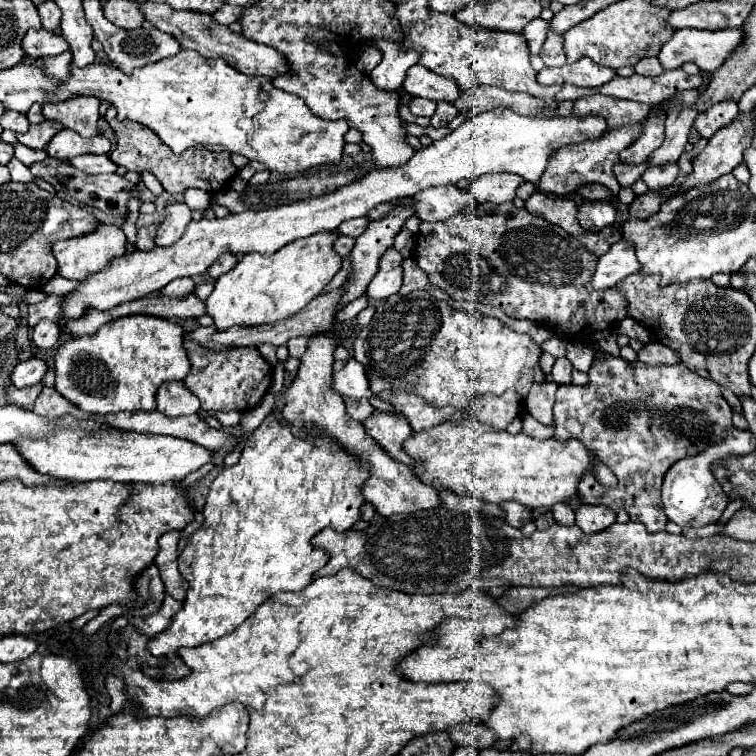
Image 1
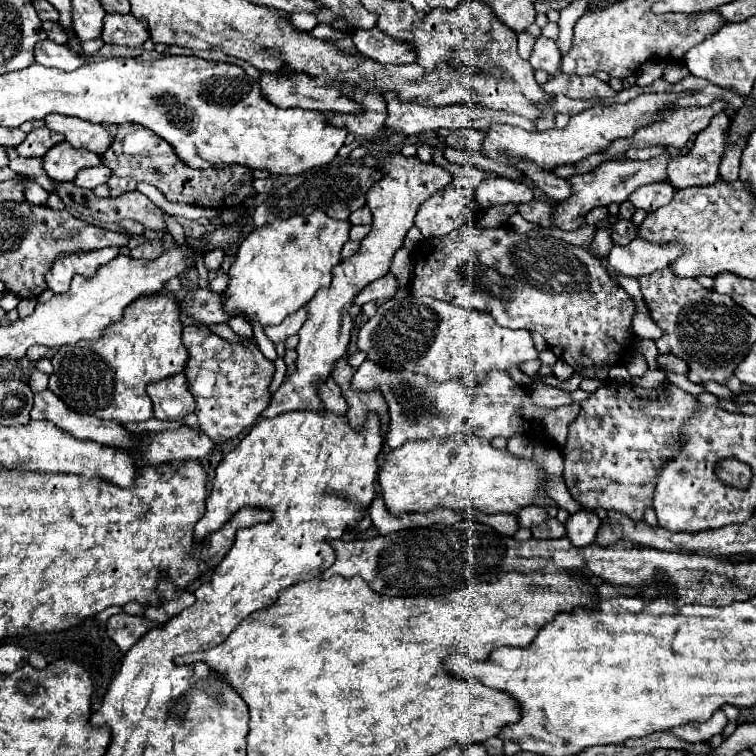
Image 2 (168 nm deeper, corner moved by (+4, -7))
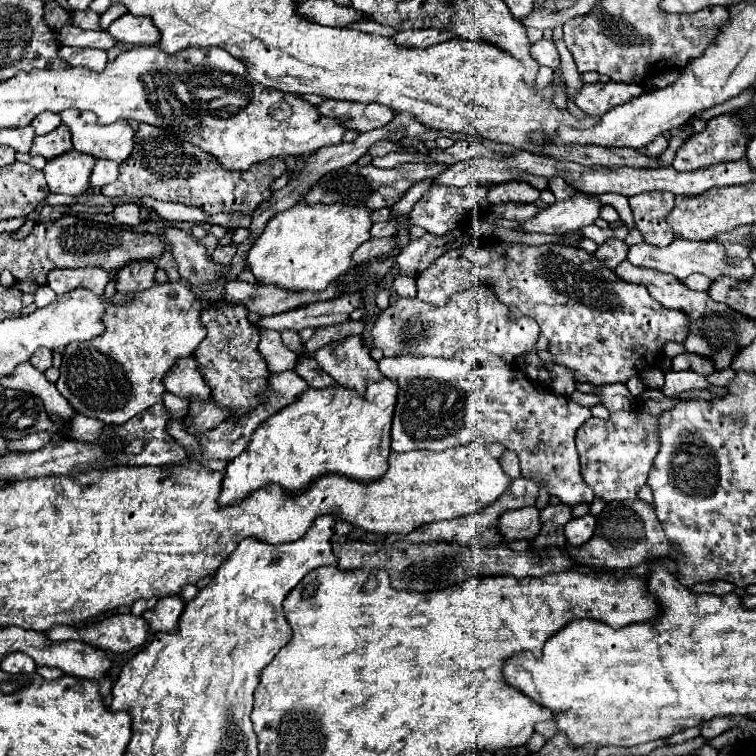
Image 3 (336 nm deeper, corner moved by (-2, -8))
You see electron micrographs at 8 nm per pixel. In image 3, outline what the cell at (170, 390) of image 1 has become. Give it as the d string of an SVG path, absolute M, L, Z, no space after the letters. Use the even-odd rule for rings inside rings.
M193 356L177 360L175 366L167 372L163 384L167 392L181 398L195 396L203 402L209 400L209 384L205 382L205 376L201 374L201 368L197 366L197 360Z

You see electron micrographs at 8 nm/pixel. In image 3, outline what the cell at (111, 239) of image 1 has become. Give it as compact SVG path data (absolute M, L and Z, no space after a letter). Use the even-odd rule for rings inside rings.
M63 268L49 272L47 286L55 294L67 294L75 288L93 290L93 294L101 296L105 286L109 284L109 274L101 268Z

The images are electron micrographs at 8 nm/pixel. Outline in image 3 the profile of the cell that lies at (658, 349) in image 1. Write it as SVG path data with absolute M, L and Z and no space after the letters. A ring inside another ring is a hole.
M679 354L677 358L673 358L673 370L693 370L697 374L709 376L713 374L713 362L709 362L709 358L699 356L699 354Z

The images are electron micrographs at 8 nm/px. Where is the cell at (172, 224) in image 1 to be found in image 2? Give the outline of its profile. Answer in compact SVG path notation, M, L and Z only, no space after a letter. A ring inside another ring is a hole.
M151 239L145 245L137 245L131 249L131 257L135 259L155 259L163 253L163 239Z

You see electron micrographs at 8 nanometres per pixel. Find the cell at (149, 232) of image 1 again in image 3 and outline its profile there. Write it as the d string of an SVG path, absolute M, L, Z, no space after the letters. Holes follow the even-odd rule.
M135 204L115 206L113 216L115 216L117 224L127 226L127 228L133 228L133 226L139 226L139 224L141 224L141 220L139 220L139 208L137 208Z

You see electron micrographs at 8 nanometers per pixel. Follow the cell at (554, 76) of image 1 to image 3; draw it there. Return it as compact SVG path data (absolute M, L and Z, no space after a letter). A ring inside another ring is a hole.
M607 82L607 84L585 84L579 94L573 96L575 104L589 116L603 116L613 106L619 106L635 96L641 96L645 88L639 84Z

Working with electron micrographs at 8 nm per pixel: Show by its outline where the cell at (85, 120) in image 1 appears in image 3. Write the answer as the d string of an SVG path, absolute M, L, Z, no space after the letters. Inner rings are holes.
M63 110L61 120L73 134L73 148L83 154L121 164L133 150L135 132L129 122L113 122L103 126L97 122L95 114L79 110Z

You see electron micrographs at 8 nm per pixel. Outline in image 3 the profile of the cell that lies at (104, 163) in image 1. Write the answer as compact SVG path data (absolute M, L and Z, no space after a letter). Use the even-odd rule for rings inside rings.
M97 160L93 174L91 174L91 188L101 188L105 184L115 182L119 176L119 164L111 160Z

